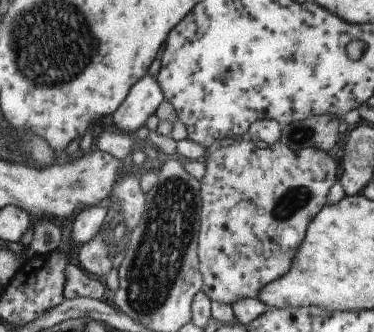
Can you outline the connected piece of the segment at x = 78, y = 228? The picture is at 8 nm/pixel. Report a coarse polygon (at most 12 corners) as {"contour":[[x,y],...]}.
{"contour":[[108,207],[80,211],[70,239],[82,246],[103,233]]}

